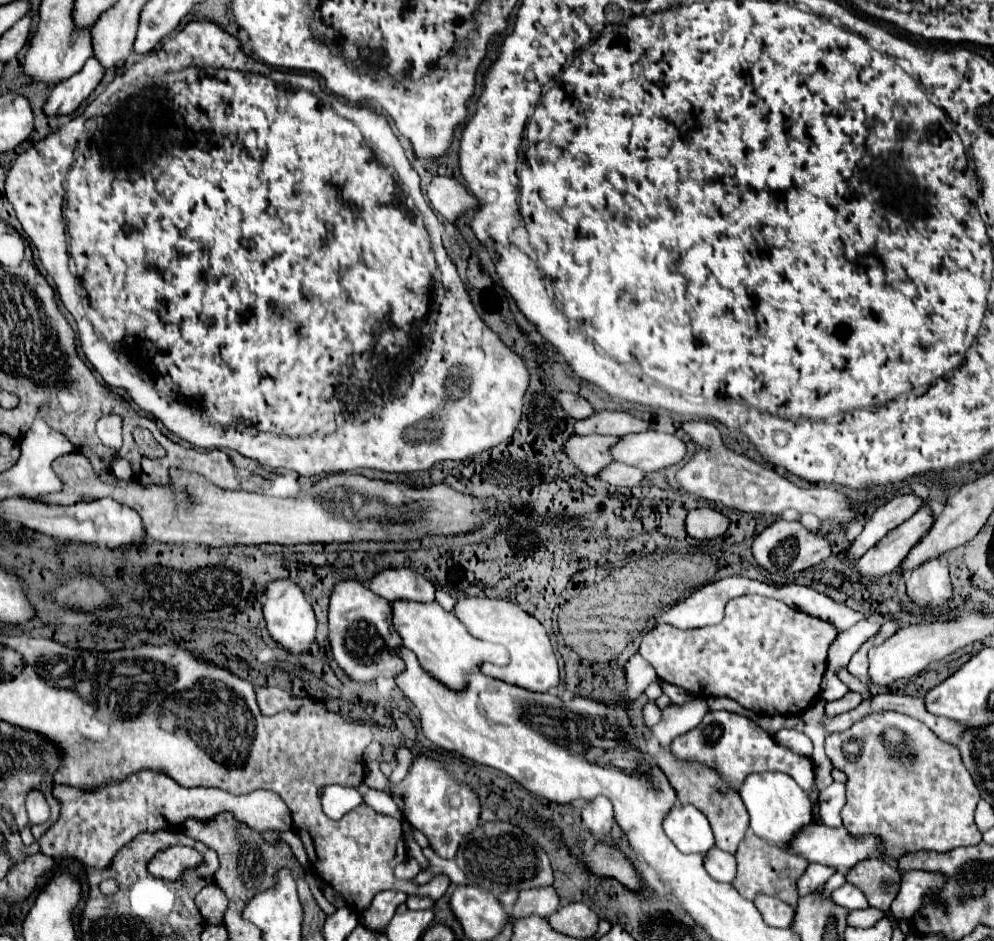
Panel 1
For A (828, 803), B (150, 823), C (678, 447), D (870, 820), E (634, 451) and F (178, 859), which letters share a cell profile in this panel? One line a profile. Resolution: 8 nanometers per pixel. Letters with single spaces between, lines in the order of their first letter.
A
B
C E
D
F

